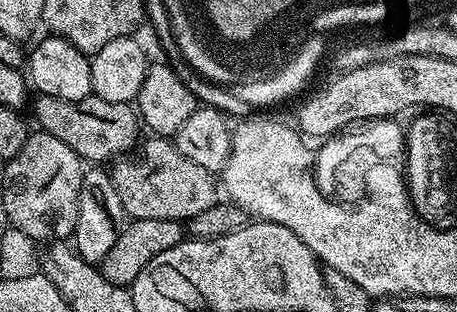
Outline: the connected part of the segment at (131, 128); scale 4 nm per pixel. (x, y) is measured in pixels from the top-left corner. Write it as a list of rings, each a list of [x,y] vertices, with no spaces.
[[[37,94],[32,99],[32,106],[32,121],[37,121],[44,133],[63,140],[63,144],[72,148],[80,158],[88,161],[90,158],[93,161],[90,163],[108,163],[130,153],[138,145],[139,115],[128,102],[112,102],[92,96],[83,100],[59,100],[59,96]]]

